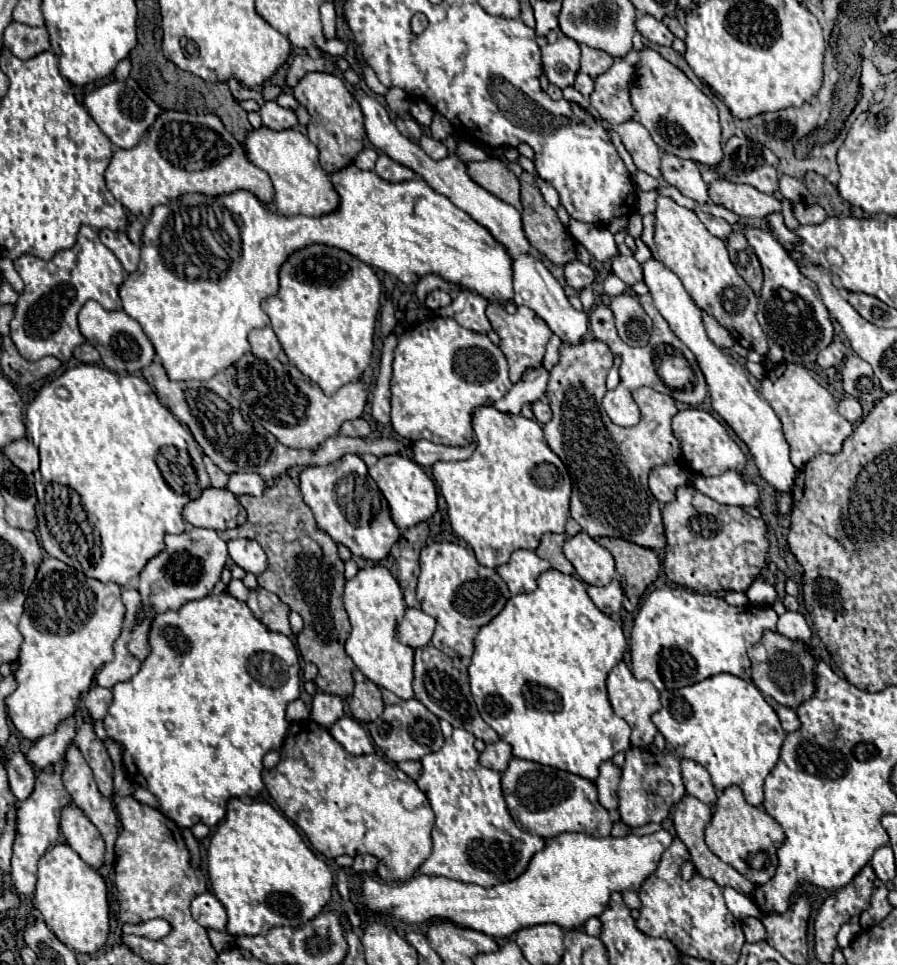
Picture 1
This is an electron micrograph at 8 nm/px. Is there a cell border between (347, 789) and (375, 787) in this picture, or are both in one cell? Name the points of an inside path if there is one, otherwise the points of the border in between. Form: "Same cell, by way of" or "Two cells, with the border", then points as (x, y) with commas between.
Same cell, by way of (371, 788)

